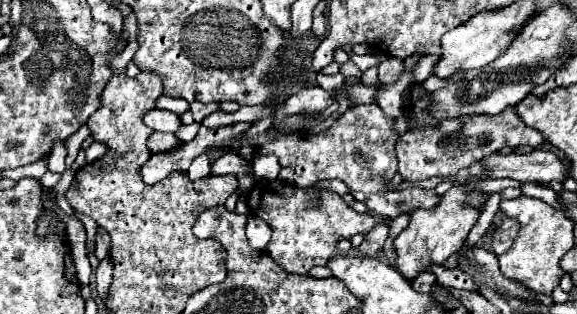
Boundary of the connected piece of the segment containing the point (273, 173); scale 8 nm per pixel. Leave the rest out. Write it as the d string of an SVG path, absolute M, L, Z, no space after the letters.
M259 155L253 160L255 178L273 181L278 179L281 165L275 155Z

